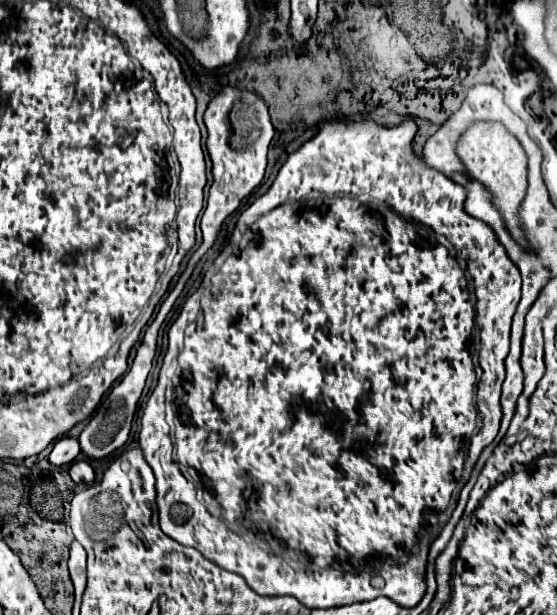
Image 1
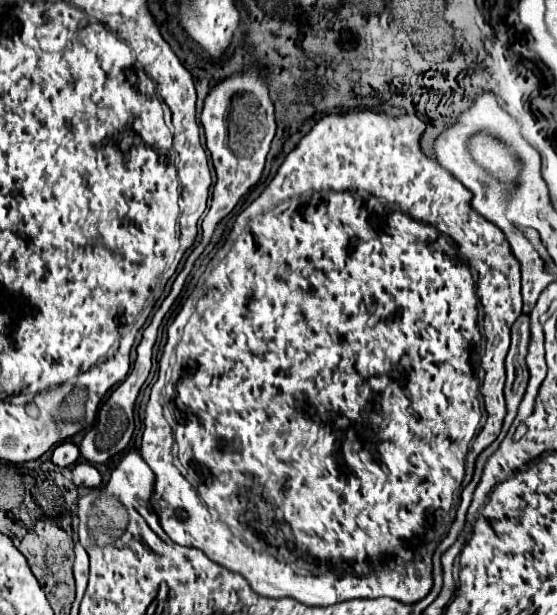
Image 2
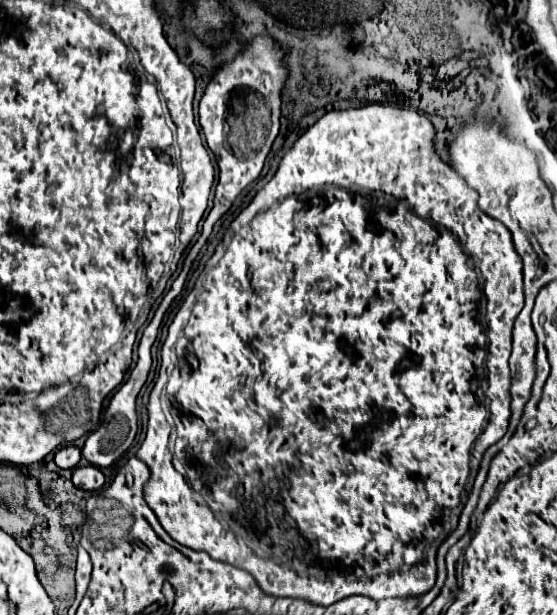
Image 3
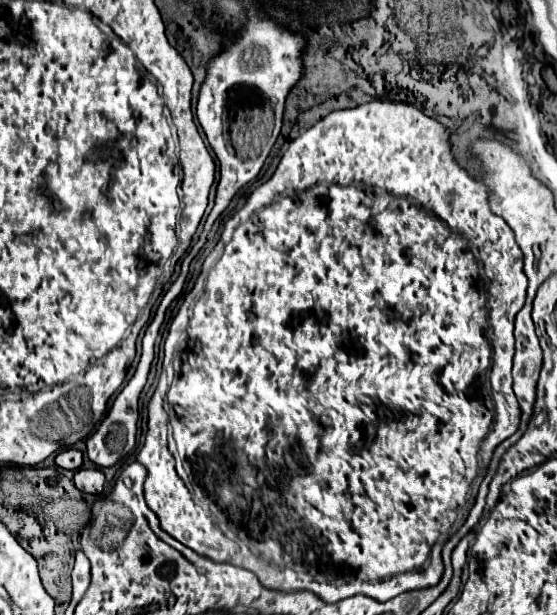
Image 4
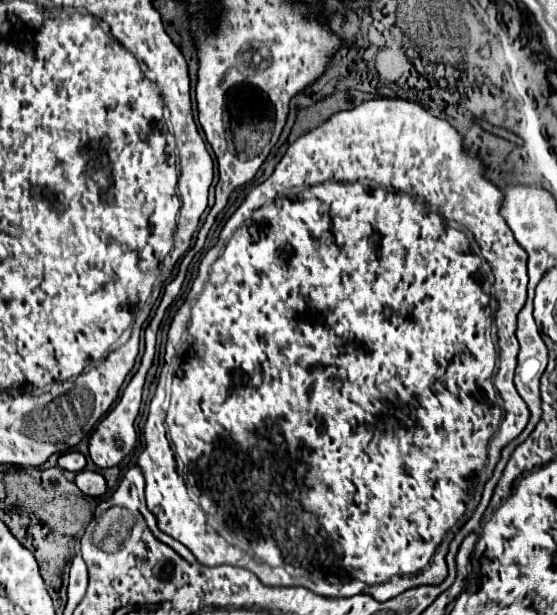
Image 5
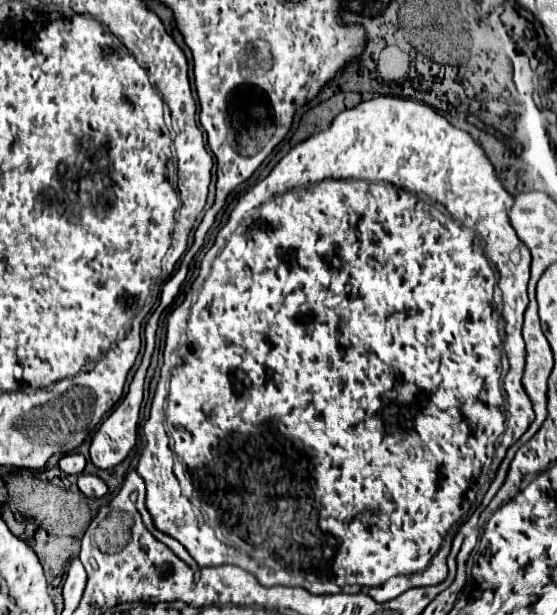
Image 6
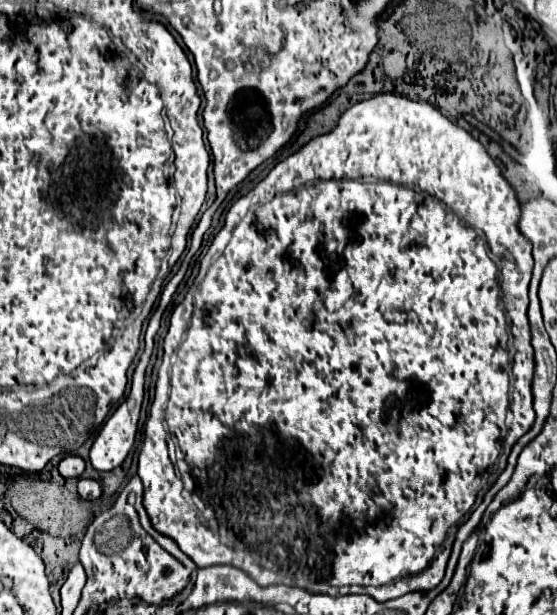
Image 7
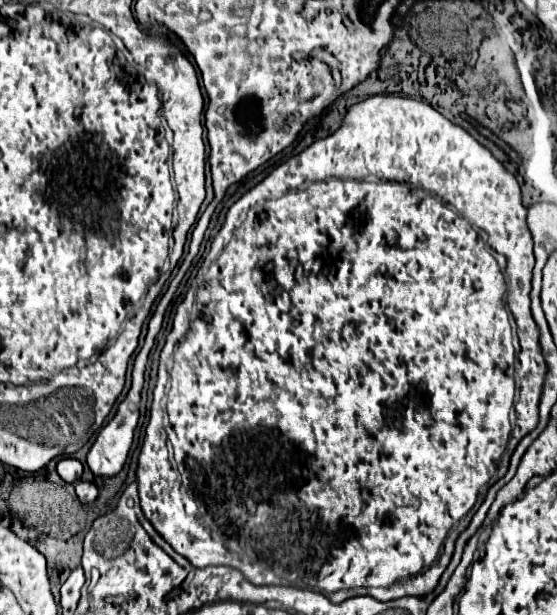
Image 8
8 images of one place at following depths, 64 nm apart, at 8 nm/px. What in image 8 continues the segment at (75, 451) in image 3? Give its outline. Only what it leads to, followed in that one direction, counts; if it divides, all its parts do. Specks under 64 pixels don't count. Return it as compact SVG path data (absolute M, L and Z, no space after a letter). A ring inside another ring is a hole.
M62 458L56 470L64 482L76 482L82 476L82 462L76 458Z

